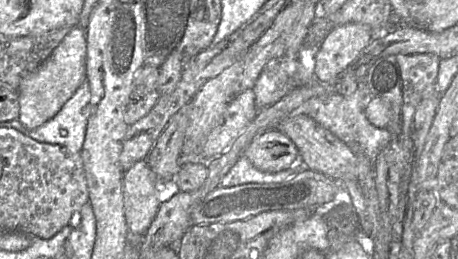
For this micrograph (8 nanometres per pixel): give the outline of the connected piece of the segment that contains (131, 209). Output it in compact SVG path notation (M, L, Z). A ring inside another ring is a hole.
M146 160L135 163L122 181L124 214L129 229L128 240L144 235L162 202L171 191L178 191L174 181L158 182Z

